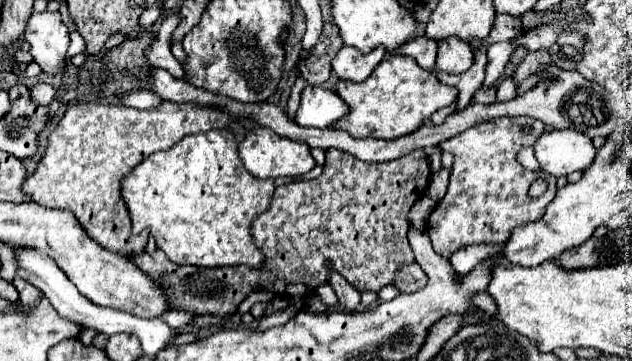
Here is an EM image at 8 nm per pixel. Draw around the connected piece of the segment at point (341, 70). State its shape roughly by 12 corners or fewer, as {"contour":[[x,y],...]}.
{"contour":[[342,46],[332,60],[340,80],[366,80],[386,54]]}

